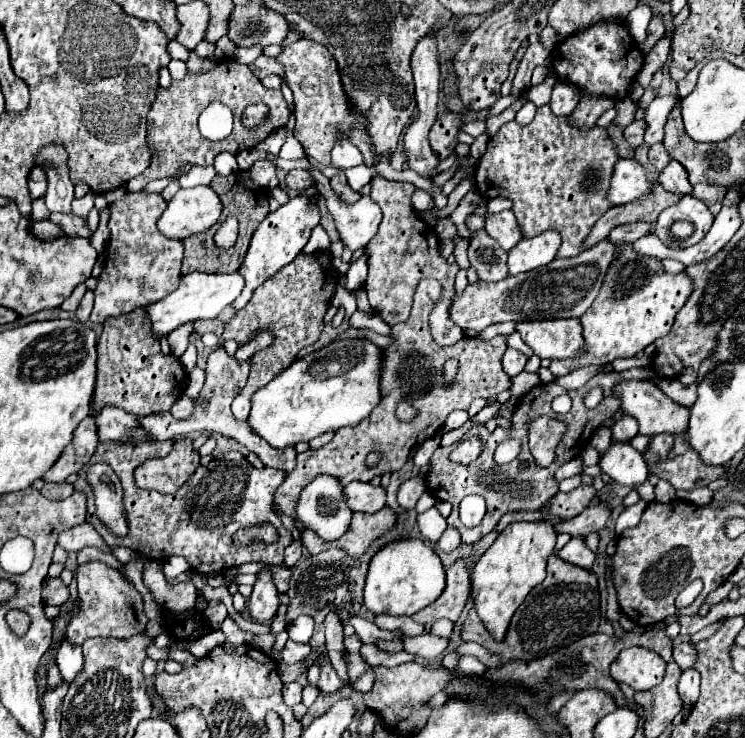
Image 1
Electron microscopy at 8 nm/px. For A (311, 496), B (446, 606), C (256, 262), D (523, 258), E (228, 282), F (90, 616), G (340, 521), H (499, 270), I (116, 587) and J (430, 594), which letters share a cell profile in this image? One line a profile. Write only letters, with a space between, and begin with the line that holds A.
A G
B
C
D
E
F I
H
J

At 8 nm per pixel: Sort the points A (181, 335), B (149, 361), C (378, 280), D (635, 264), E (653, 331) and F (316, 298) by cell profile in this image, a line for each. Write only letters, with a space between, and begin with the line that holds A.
A
B
C
D E
F

